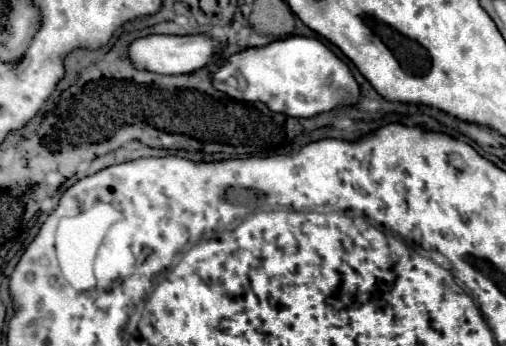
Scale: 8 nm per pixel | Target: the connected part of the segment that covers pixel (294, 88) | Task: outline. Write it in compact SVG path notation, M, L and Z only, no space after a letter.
M297 35L231 55L217 69L213 85L233 99L261 101L275 113L305 119L359 101L359 85L351 69L319 39Z

